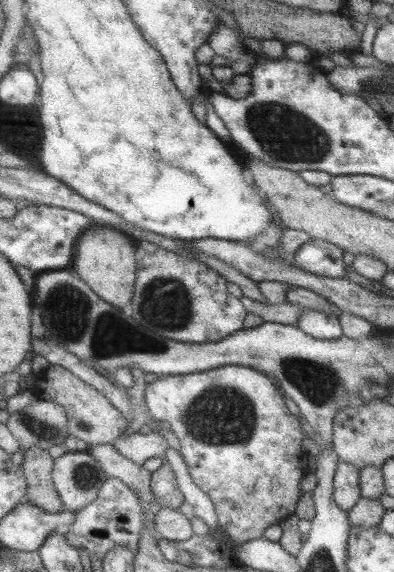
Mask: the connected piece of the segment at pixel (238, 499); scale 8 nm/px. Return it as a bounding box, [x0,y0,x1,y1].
[144,364,309,543]

